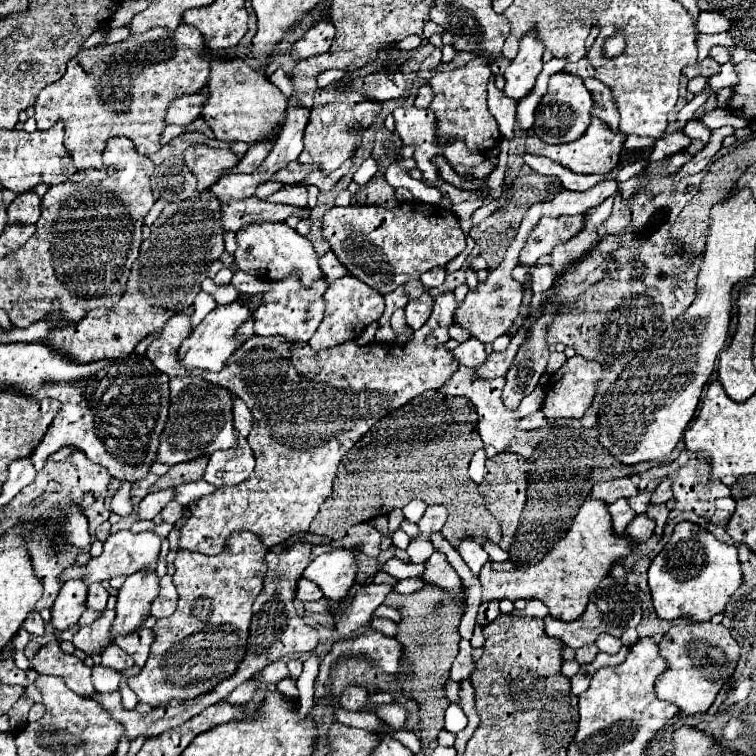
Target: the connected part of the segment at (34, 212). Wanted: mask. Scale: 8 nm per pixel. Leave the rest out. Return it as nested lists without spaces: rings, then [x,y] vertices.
[[[35,192],[19,194],[13,204],[7,208],[9,224],[11,222],[37,222],[41,216],[41,198]]]

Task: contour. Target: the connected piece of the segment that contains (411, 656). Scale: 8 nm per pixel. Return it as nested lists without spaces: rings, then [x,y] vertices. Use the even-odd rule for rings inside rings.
[[[425,584],[415,594],[389,594],[385,598],[385,604],[391,608],[397,608],[401,612],[401,622],[397,640],[403,644],[405,660],[413,666],[411,676],[397,678],[397,682],[403,688],[403,694],[417,700],[421,706],[421,742],[429,744],[437,738],[437,734],[443,730],[443,714],[447,706],[451,704],[445,696],[445,684],[449,680],[449,672],[453,666],[453,660],[459,650],[459,620],[463,616],[465,604],[463,604],[465,590],[461,590],[461,598],[453,600],[447,590],[441,590],[437,586]],[[443,600],[443,608],[437,610],[437,602]]]

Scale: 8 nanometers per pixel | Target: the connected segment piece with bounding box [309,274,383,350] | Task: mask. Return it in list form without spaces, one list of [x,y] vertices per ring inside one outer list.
[[[349,274],[335,280],[333,284],[329,284],[323,298],[325,298],[325,316],[321,320],[321,326],[317,328],[317,332],[309,340],[309,346],[313,350],[335,348],[343,342],[357,340],[359,334],[363,334],[363,330],[371,322],[377,322],[383,314],[383,296],[379,292],[375,292],[373,288],[367,288],[361,280],[357,280]]]

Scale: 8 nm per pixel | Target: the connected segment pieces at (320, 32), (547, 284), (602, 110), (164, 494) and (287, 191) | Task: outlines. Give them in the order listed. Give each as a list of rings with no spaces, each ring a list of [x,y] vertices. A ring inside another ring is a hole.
[[[321,20],[301,40],[293,44],[291,58],[307,58],[307,56],[325,54],[329,52],[333,38],[335,38],[335,26],[329,20]]]
[[[535,266],[531,270],[531,288],[535,294],[549,290],[553,284],[553,274],[551,274],[551,266]]]
[[[587,78],[583,80],[585,88],[591,90],[593,96],[593,116],[601,118],[605,124],[611,124],[613,130],[619,130],[617,122],[619,122],[619,112],[615,112],[615,102],[611,98],[611,90],[607,90],[607,86],[603,86],[603,82],[595,80],[595,78]]]
[[[157,490],[147,494],[147,498],[143,498],[143,502],[137,506],[137,514],[141,520],[153,520],[167,502],[171,502],[175,498],[175,490]]]
[[[303,184],[297,186],[283,186],[279,192],[271,194],[267,202],[279,202],[279,204],[291,204],[291,206],[307,206],[307,188]]]

